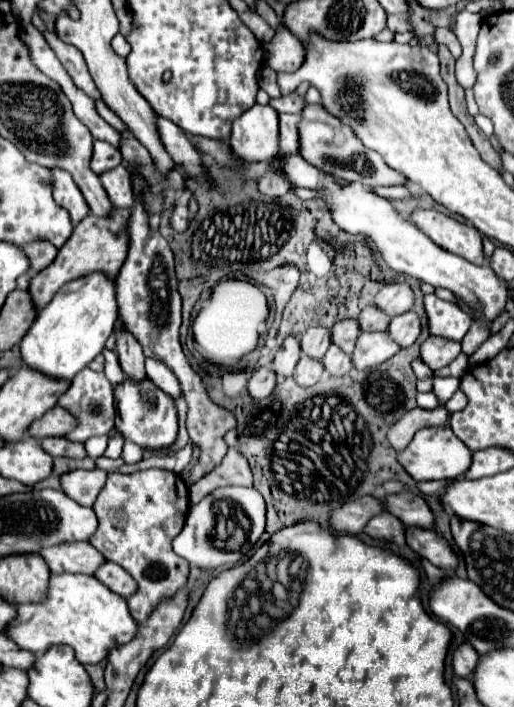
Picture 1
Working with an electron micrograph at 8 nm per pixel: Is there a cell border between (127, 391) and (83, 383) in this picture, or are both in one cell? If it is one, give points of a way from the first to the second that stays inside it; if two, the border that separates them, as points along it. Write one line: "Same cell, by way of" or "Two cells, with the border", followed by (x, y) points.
Two cells, with the border (114, 388), (114, 396), (117, 410), (117, 423), (115, 424), (115, 429)

